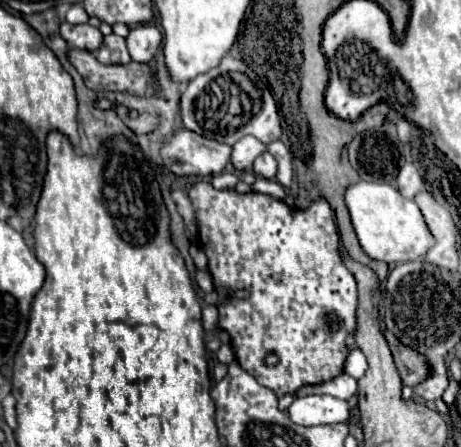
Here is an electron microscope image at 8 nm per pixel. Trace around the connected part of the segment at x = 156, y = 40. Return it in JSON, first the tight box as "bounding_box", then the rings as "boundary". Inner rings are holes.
{"bounding_box":[126,24,162,64],"boundary":[[[142,24],[142,26],[130,30],[126,42],[128,42],[128,50],[130,50],[132,60],[148,64],[156,56],[158,48],[160,48],[162,34],[160,34],[160,30],[156,26]]]}

